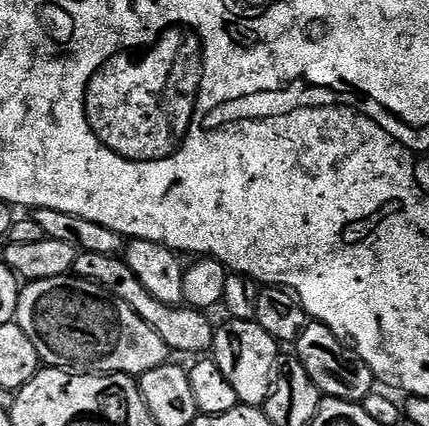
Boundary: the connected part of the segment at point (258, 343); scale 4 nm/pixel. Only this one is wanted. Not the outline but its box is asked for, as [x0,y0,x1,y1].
[213,319,281,406]

